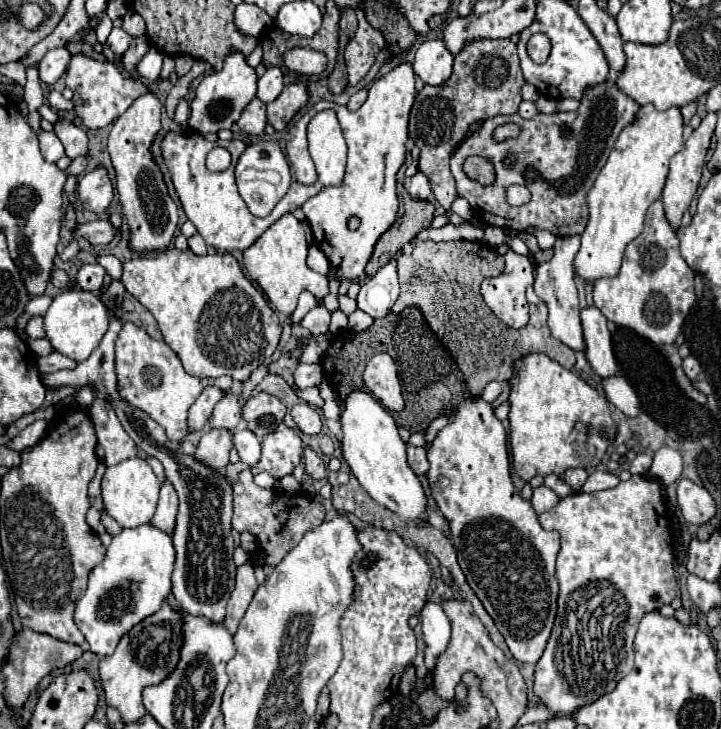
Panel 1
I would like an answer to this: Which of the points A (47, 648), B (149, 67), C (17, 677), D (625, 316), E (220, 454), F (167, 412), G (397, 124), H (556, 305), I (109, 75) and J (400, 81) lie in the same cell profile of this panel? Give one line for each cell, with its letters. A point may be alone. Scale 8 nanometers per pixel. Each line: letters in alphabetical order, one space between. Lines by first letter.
A C
B
D
E
F
G J
H
I

